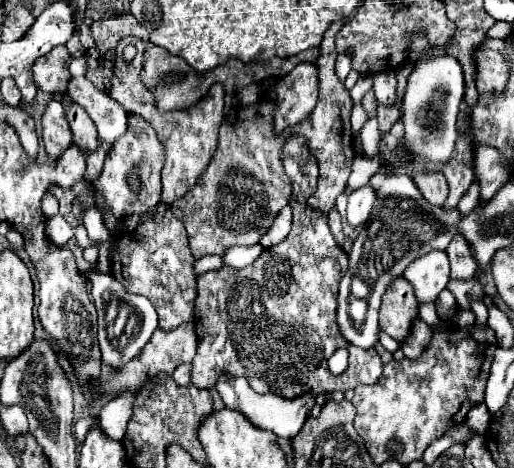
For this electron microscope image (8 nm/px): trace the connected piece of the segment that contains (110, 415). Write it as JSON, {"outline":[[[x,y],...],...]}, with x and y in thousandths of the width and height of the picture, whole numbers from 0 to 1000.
{"outline":[[[239,840],[235,848],[216,853],[193,887],[193,912],[212,929],[212,938],[235,942],[247,917],[247,900],[255,895],[255,870],[263,848],[255,840]]]}

